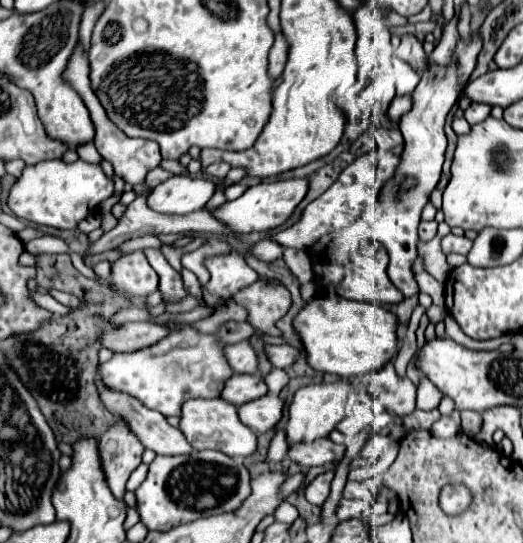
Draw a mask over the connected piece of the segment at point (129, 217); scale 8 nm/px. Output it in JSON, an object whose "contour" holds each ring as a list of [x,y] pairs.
{"contour":[[[136,185],[134,191],[138,191],[138,207],[130,207],[128,211],[124,211],[122,219],[118,221],[118,225],[104,233],[98,241],[92,243],[90,251],[94,255],[98,253],[104,253],[104,251],[110,251],[110,249],[118,249],[124,241],[128,239],[136,239],[136,237],[142,237],[142,235],[160,235],[160,233],[186,233],[186,231],[214,231],[214,233],[230,233],[226,227],[222,227],[214,217],[210,217],[206,211],[194,211],[194,213],[188,213],[188,215],[162,215],[162,213],[156,213],[156,211],[150,211],[150,208],[146,204],[146,195],[150,187],[148,185]]]}

